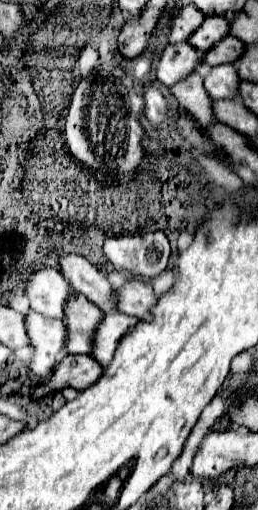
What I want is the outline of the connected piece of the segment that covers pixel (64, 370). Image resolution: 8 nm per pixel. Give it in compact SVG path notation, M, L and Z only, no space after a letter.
M65 355L65 359L53 367L51 377L47 381L39 381L37 389L31 393L31 399L43 399L65 387L83 391L91 387L101 377L101 373L103 369L97 365L97 361L93 361L93 357Z

